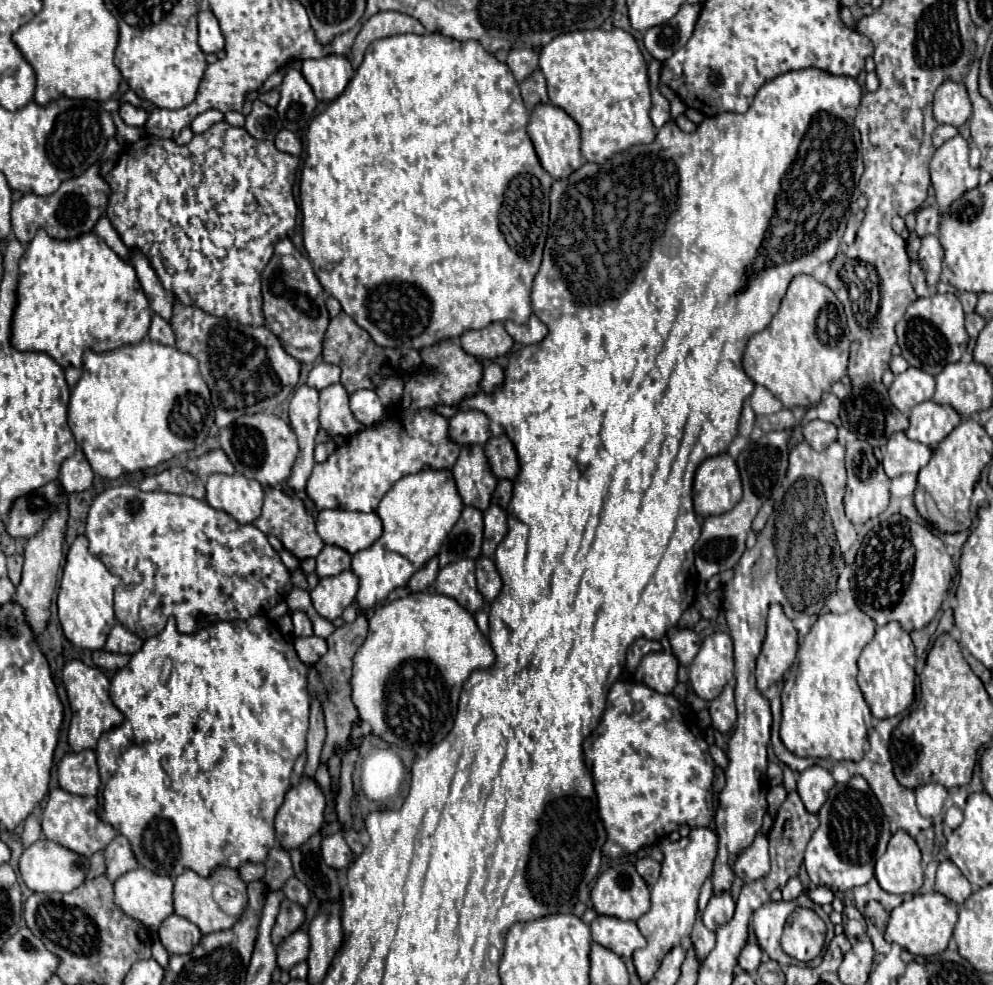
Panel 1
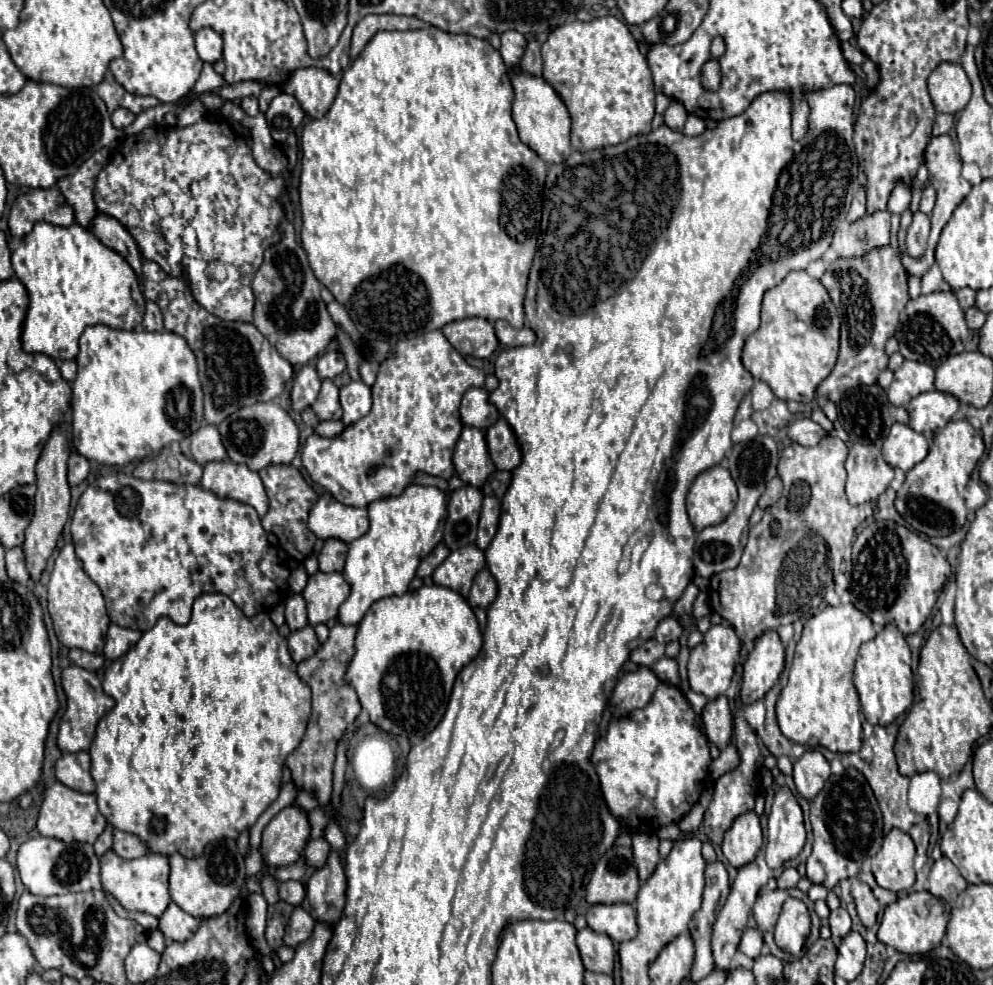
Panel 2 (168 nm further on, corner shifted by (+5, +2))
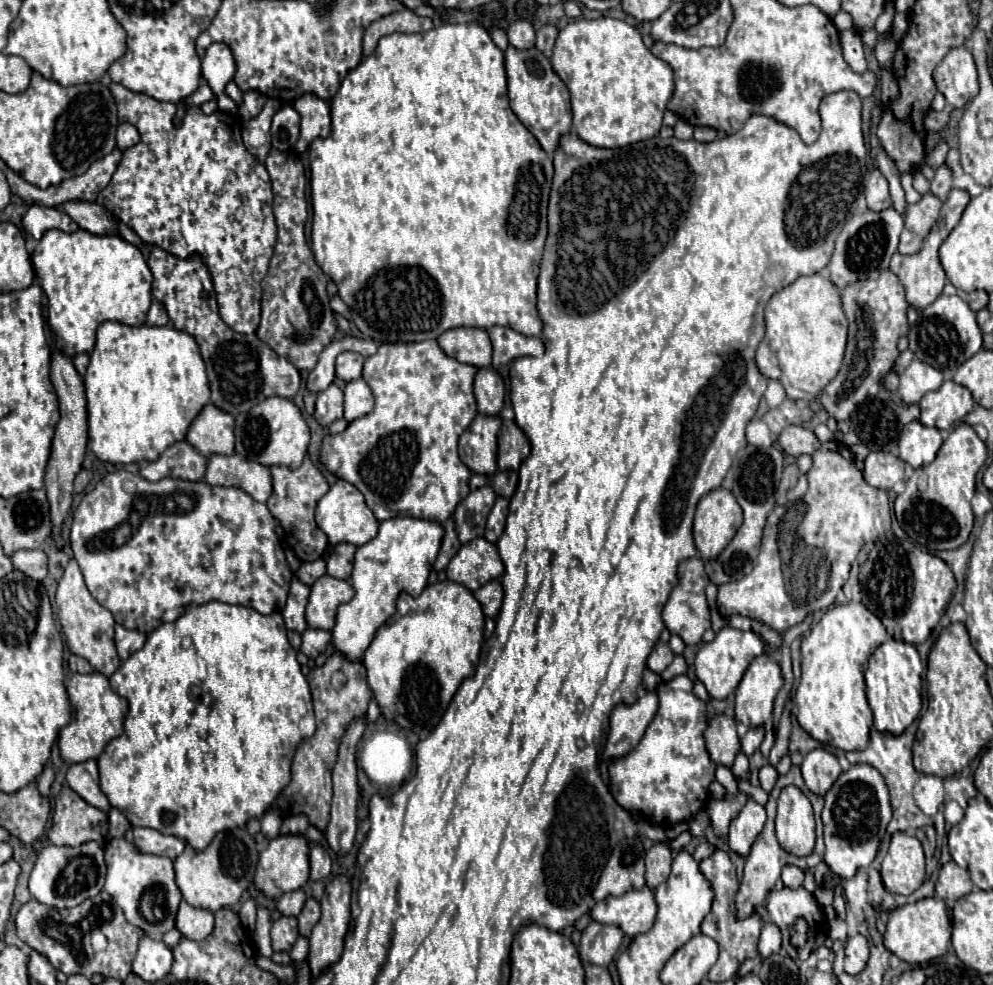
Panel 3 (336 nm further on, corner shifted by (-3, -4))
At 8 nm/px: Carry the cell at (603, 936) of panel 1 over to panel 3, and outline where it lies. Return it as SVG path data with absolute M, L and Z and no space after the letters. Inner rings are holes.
M649 887L629 891L621 897L607 897L591 909L591 917L603 925L619 927L627 937L647 933L653 927L657 905Z

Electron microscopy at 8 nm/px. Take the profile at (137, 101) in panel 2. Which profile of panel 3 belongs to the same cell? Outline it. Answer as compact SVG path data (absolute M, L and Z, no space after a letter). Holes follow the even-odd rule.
M113 81L107 83L107 87L117 101L119 121L135 125L141 133L141 141L123 151L117 171L113 173L109 185L99 193L97 203L111 209L113 215L129 225L145 243L161 247L179 259L199 255L211 273L221 319L239 333L255 333L259 325L259 287L269 269L269 259L277 241L277 225L273 217L269 173L265 165L245 149L239 117L229 113L203 115L199 107L189 107L183 123L175 127L173 115L177 107L173 103L133 93Z

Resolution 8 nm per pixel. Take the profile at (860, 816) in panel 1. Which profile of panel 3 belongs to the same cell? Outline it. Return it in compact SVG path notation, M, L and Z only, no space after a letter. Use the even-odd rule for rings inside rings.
M853 765L849 771L841 773L825 795L821 819L827 847L823 857L827 863L825 879L851 879L861 867L869 867L879 851L881 839L885 837L887 825L891 821L889 793L877 769L873 769L871 765Z

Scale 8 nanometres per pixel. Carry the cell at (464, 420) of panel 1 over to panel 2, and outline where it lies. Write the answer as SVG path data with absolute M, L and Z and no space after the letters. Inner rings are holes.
M471 387L461 401L461 421L465 425L477 427L477 429L487 429L487 417L489 417L489 427L499 419L497 407L489 403L489 393L483 387Z

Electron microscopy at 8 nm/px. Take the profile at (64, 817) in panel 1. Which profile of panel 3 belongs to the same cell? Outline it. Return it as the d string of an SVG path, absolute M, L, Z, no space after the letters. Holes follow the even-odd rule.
M63 785L61 793L55 797L51 829L47 831L51 843L69 847L87 841L105 843L107 829L107 815L81 799L69 785Z

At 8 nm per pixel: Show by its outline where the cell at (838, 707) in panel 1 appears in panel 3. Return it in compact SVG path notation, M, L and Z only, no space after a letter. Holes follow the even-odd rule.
M863 603L833 605L801 643L803 675L793 697L795 717L815 741L843 751L865 749L870 741L873 715L865 697L863 671L877 649L887 641L883 623Z

